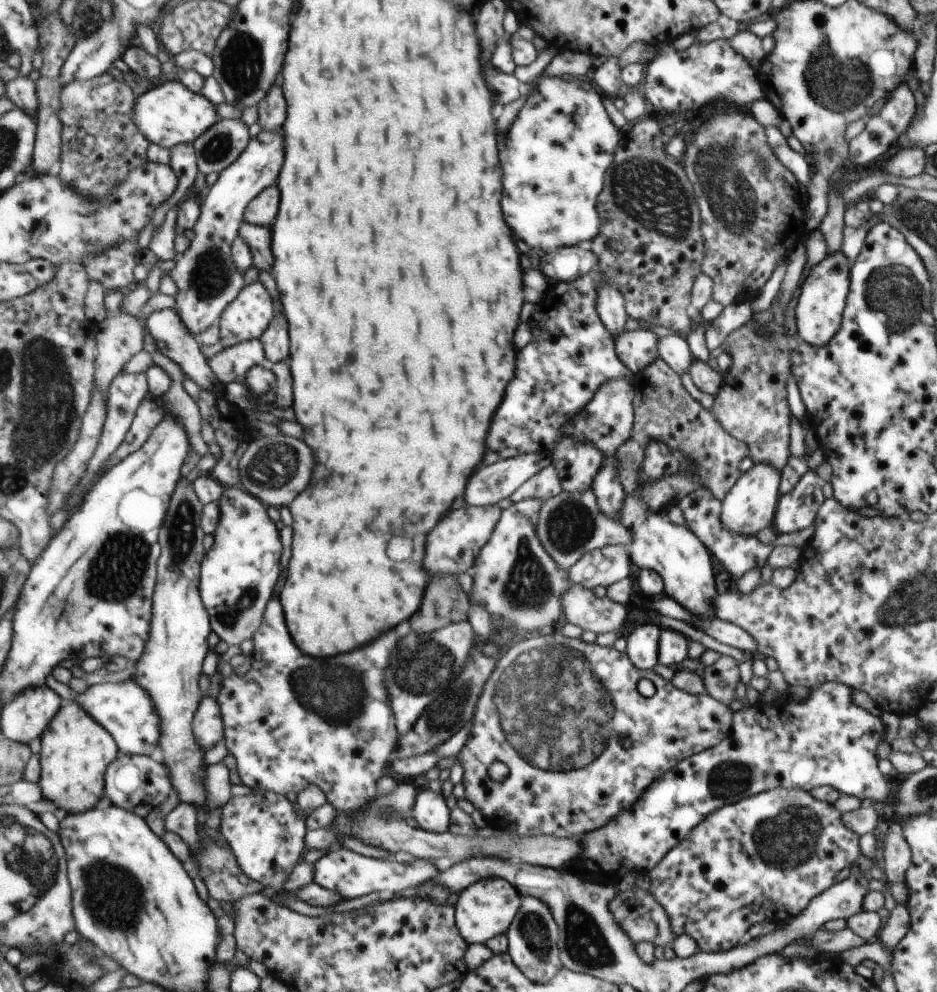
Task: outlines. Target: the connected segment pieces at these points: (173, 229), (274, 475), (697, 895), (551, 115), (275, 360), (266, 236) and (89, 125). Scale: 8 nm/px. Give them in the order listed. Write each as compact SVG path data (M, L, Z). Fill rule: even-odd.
M182 200L176 208L168 212L164 228L154 232L151 244L148 246L161 260L178 260L180 254L176 250L176 236L178 236L179 212L186 200Z
M284 433L269 435L253 440L251 447L246 451L240 465L242 487L246 488L267 506L275 506L279 510L284 506L291 507L294 501L302 492L306 492L312 484L314 478L314 468L316 468L316 456L314 450L305 440L298 440Z
M776 787L769 791L761 792L759 795L751 796L747 799L741 799L740 802L731 805L724 805L722 808L711 812L698 827L691 831L691 834L684 838L683 842L671 848L670 852L664 855L658 864L652 870L649 870L651 880L648 888L654 900L666 910L670 918L671 928L678 936L688 934L697 944L697 948L704 952L727 951L738 947L742 936L746 935L748 928L756 922L774 921L774 924L782 925L796 918L800 912L806 910L811 904L811 900L816 896L822 895L827 888L830 888L836 880L836 874L844 870L846 866L854 864L856 858L860 856L860 846L858 846L858 835L843 822L843 814L837 810L832 803L820 801L804 789Z
M544 74L537 78L534 92L524 102L506 136L500 136L500 144L504 144L504 216L508 216L512 232L538 253L594 240L600 232L596 196L602 192L606 168L614 165L620 139L620 130L608 118L590 82L578 77L568 82L560 76Z
M277 314L268 332L261 338L267 349L267 358L270 365L289 362L291 360L292 340L290 336L290 322L284 314Z
M244 222L240 228L240 236L250 244L254 253L255 266L273 274L276 262L273 229Z
M110 72L92 80L75 79L74 82L65 84L62 91L63 154L58 172L70 188L78 190L84 196L106 198L131 176L132 171L148 164L148 150L152 142L136 124L138 99L128 82L116 80Z

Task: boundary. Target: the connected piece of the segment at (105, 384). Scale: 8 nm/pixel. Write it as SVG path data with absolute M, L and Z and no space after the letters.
M122 311L108 312L107 317L100 324L98 334L99 348L96 359L96 384L104 394L110 394L114 380L123 374L124 366L128 364L142 350L146 350L146 334L148 334L147 322L138 320L131 314Z

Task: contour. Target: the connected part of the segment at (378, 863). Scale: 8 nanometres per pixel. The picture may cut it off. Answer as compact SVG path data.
M339 846L326 854L316 864L316 880L318 884L332 891L340 892L345 899L366 896L371 892L380 892L384 896L396 896L413 893L422 884L428 884L438 876L437 864L424 859L399 863L396 860L378 860L356 853L346 846Z

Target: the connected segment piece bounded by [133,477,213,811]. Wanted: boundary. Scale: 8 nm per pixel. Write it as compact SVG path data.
M184 477L172 499L171 511L161 534L163 556L159 560L159 586L155 594L152 635L133 676L138 684L152 694L154 704L159 708L163 728L161 746L165 762L173 774L175 788L182 802L194 804L200 811L206 808L208 802L206 776L211 764L204 763L208 750L198 744L194 721L203 704L200 677L204 675L204 662L213 651L210 647L210 634L213 631L211 613L201 590L203 564L208 553L205 546L208 534L203 527L205 506L196 492L195 483Z

